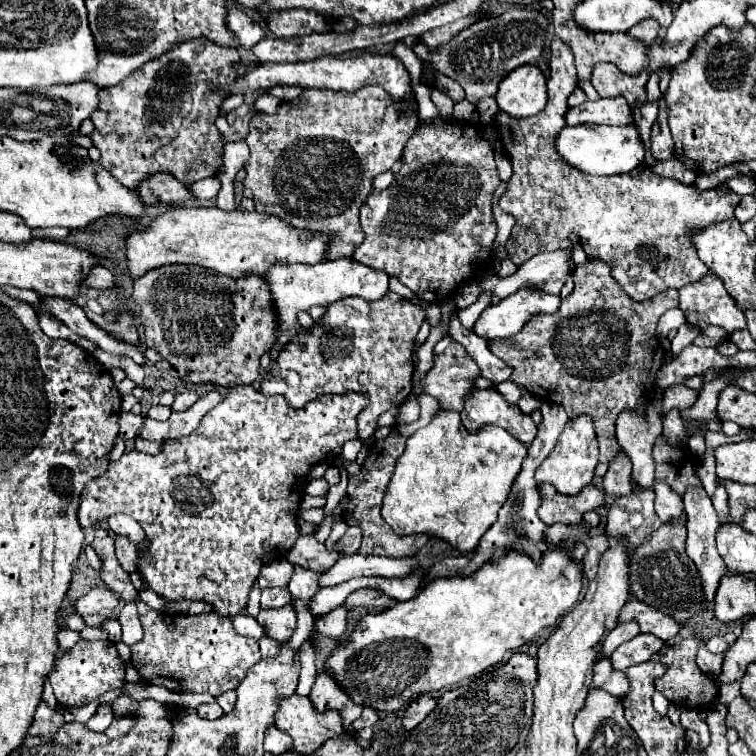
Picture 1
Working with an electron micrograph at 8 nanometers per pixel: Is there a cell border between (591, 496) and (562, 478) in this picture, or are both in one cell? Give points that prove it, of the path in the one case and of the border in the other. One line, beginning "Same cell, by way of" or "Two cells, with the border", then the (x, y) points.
Two cells, with the border (539, 484), (551, 484), (559, 493), (562, 493), (563, 495), (578, 495), (579, 491), (582, 491), (587, 485), (594, 483)

